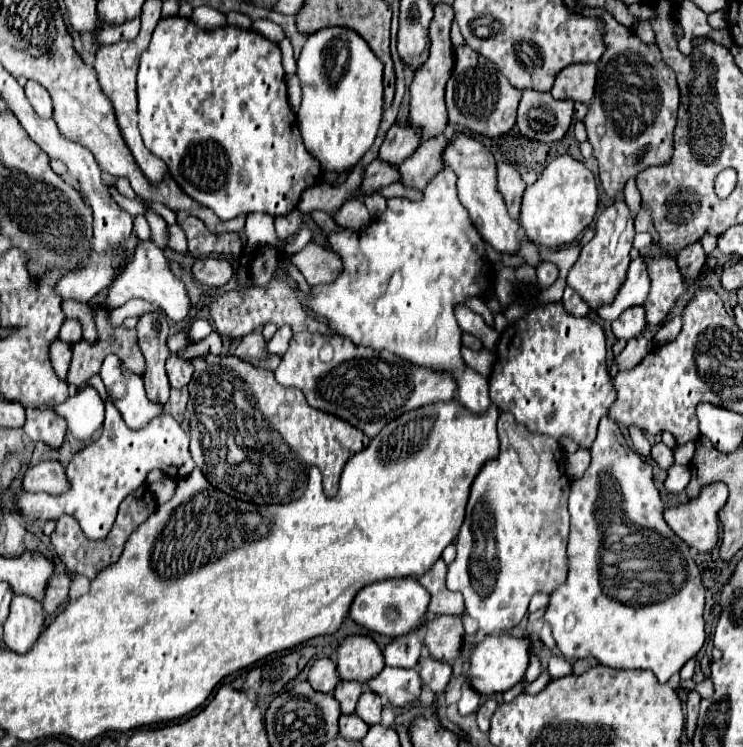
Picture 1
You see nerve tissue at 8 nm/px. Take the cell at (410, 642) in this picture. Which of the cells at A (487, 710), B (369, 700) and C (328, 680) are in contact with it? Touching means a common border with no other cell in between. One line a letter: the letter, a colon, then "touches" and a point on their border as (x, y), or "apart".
A: apart
B: apart
C: apart

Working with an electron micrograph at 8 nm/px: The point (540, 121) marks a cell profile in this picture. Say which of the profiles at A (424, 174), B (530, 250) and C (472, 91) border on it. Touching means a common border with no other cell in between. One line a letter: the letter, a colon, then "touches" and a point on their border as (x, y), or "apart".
A: apart
B: apart
C: touches (517, 109)

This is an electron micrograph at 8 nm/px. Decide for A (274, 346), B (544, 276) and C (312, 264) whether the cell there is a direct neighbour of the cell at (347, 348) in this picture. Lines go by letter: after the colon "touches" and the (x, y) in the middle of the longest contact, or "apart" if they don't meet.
A: touches (288, 345)
B: apart
C: apart

